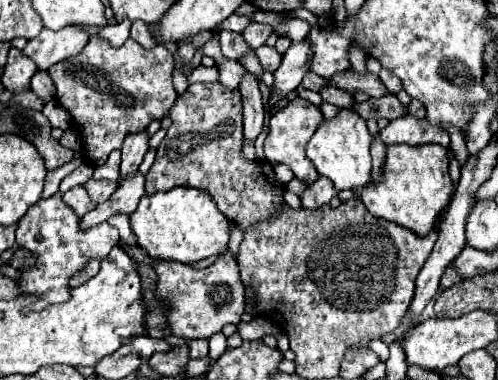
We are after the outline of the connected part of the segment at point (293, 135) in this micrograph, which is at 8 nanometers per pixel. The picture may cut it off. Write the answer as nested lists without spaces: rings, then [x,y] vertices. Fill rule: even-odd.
[[[295,98],[291,100],[283,110],[275,112],[269,120],[269,134],[265,138],[263,144],[263,152],[265,152],[265,160],[271,164],[285,164],[291,168],[291,172],[295,174],[297,180],[301,180],[305,186],[311,186],[319,174],[315,170],[315,166],[311,164],[311,160],[305,156],[305,146],[311,140],[311,136],[315,134],[315,130],[323,124],[323,114],[317,106],[313,106],[311,102],[303,100],[303,98]]]

